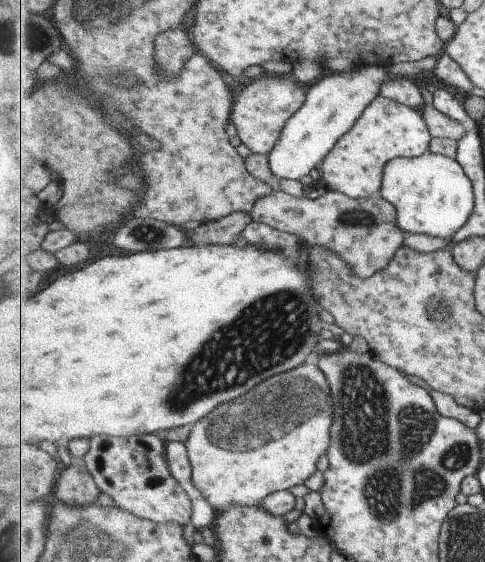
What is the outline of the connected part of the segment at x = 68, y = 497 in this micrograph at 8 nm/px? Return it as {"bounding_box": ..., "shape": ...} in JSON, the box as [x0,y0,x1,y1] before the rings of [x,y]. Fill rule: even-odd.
{"bounding_box":[53,463,100,508],"shape":[[[77,463],[59,474],[53,498],[73,508],[85,508],[100,497],[100,492],[100,486],[85,463]]]}

